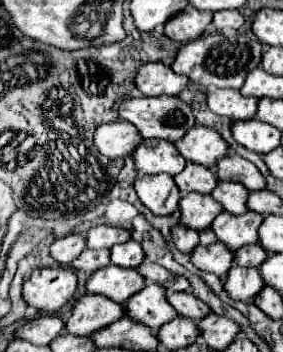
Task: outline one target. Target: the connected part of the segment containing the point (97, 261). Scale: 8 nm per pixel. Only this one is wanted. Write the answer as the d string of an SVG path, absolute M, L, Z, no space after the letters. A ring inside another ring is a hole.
M84 250L74 262L72 268L82 270L86 274L92 274L104 266L110 264L110 252L108 250Z

